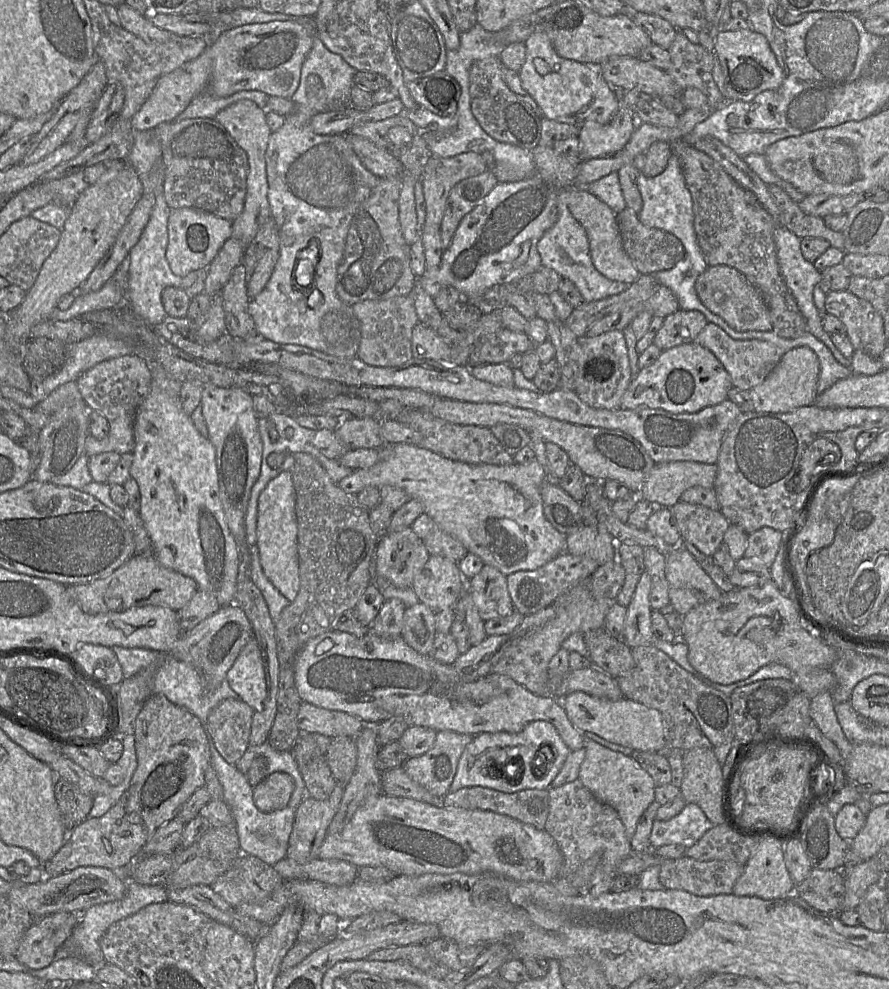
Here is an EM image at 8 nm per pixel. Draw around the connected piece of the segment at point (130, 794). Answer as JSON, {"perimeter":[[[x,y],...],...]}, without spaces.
{"perimeter":[[[152,693],[135,720],[137,767],[129,787],[104,815],[87,818],[69,832],[59,851],[43,862],[43,875],[56,878],[79,867],[123,870],[139,858],[151,835],[174,818],[182,805],[205,784],[210,743],[204,724],[188,710]]]}

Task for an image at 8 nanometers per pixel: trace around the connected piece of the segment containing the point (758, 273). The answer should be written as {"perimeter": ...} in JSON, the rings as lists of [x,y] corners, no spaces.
{"perimeter":[[[683,140],[671,143],[691,193],[694,229],[708,266],[728,265],[742,274],[763,296],[771,314],[772,331],[794,339],[808,331],[806,320],[779,269],[774,232],[778,226],[749,190],[738,185],[711,157]]]}

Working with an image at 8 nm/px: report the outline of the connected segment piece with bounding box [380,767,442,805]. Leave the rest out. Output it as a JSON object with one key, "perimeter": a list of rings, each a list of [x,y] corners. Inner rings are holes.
{"perimeter":[[[403,768],[389,769],[381,773],[382,792],[397,798],[409,798],[428,804],[441,804],[441,799],[413,781]]]}

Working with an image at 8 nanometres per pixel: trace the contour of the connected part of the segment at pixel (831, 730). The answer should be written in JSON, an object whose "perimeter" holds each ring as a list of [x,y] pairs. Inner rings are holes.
{"perimeter":[[[821,692],[811,698],[809,716],[821,733],[838,747],[845,759],[851,753],[853,744],[845,737],[838,723],[831,692]]]}

